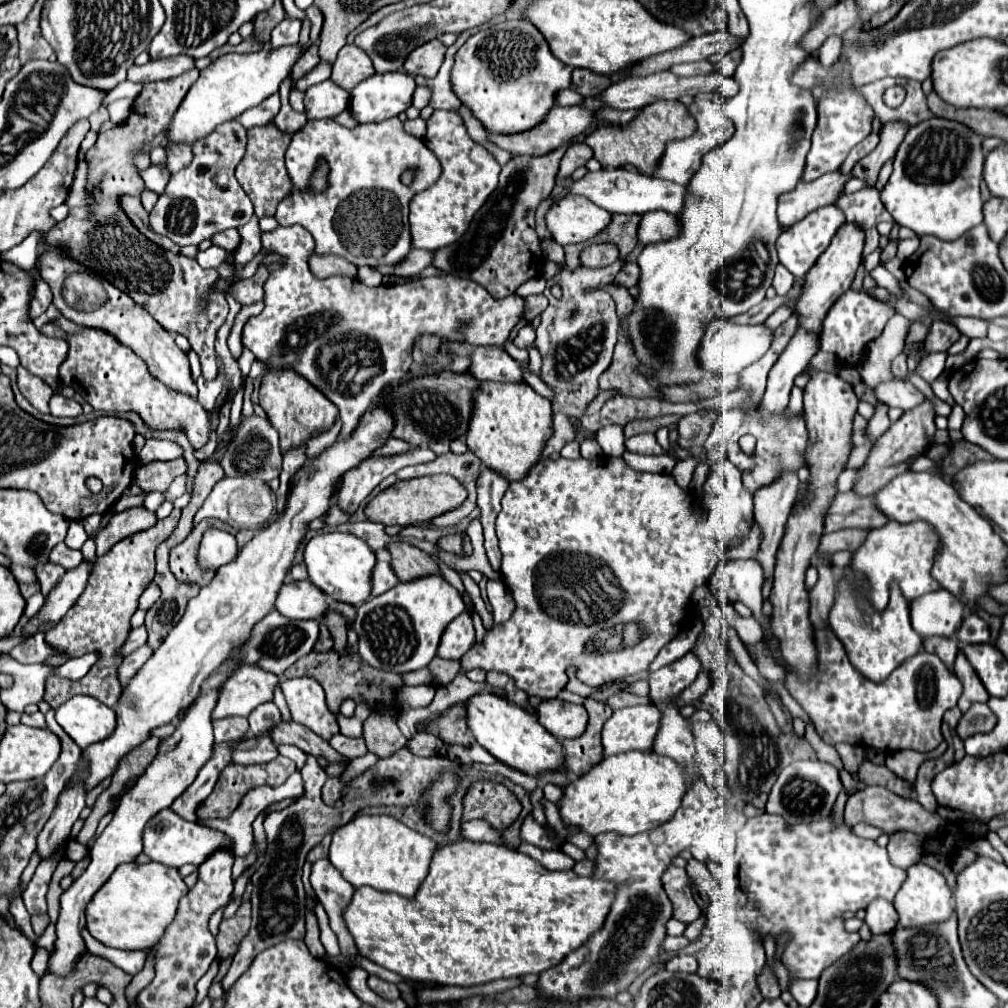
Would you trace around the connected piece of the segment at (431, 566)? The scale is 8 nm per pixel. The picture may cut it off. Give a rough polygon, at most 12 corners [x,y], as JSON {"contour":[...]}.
{"contour":[[410,544],[388,546],[400,582],[442,576],[436,560]]}

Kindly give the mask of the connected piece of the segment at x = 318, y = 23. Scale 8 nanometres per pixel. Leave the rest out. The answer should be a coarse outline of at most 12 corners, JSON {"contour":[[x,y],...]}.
{"contour":[[318,6],[306,8],[306,18],[312,22],[310,40],[318,42],[322,28],[322,12]]}

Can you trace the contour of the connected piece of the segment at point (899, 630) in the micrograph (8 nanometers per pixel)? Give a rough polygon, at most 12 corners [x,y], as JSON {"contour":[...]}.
{"contour":[[866,576],[836,584],[832,632],[852,666],[884,682],[920,652],[908,600],[862,600]]}

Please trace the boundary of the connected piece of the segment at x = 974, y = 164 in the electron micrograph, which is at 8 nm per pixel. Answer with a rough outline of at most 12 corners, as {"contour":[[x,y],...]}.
{"contour":[[906,132],[880,198],[896,224],[954,240],[982,222],[982,136]]}

